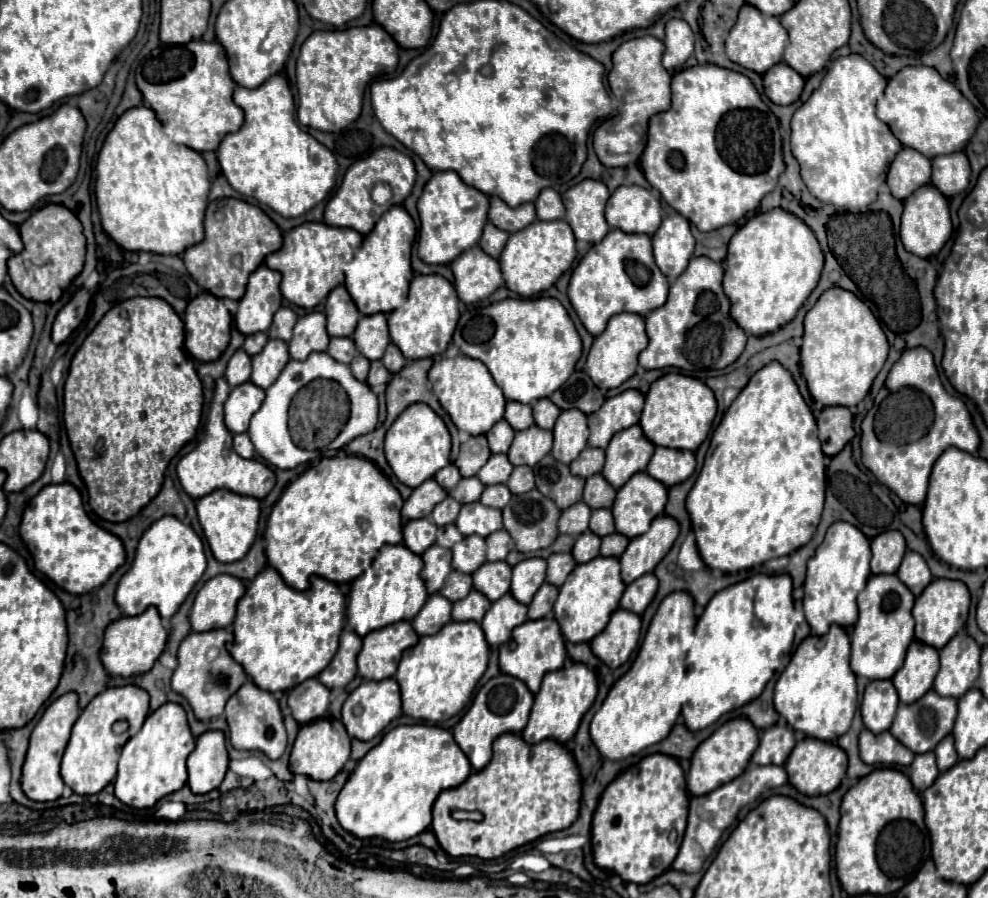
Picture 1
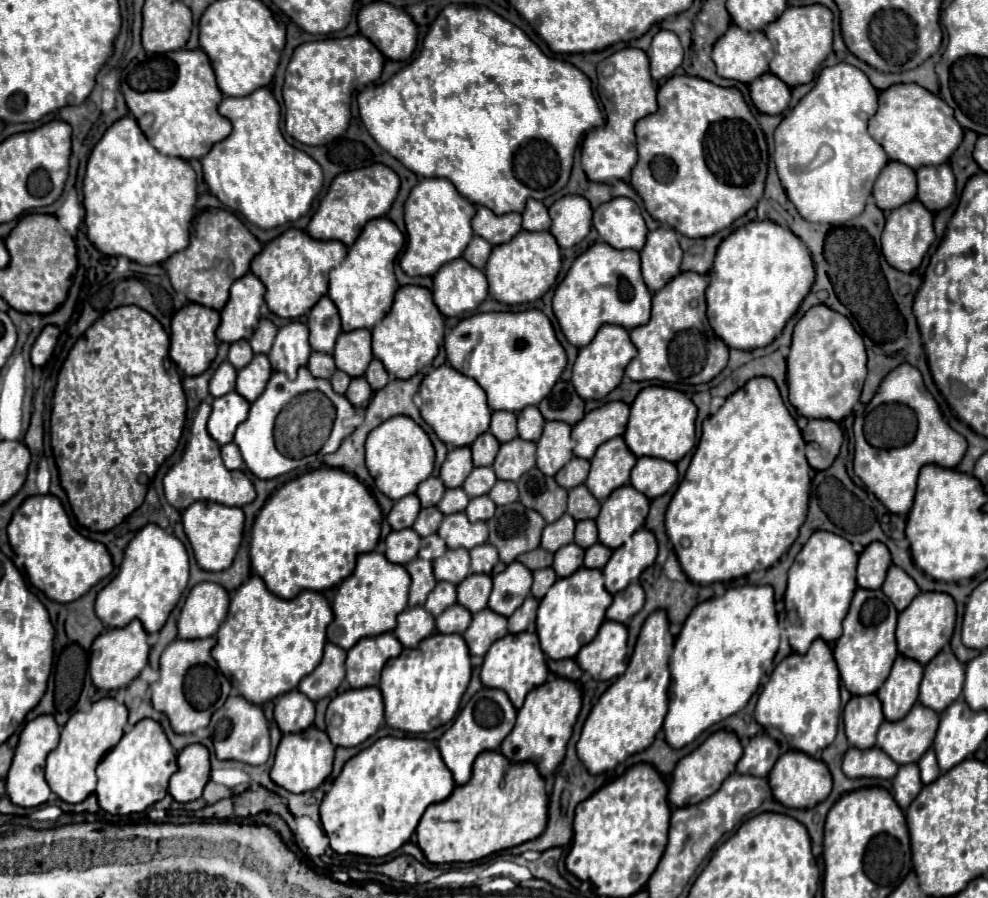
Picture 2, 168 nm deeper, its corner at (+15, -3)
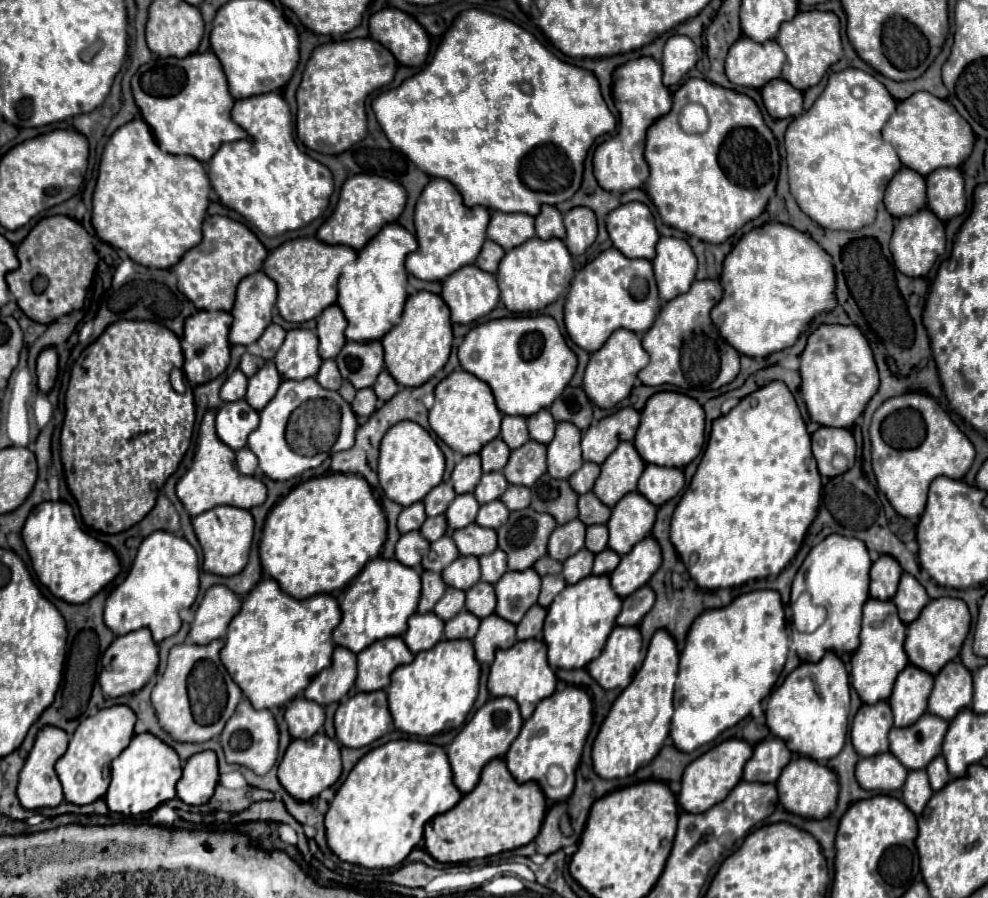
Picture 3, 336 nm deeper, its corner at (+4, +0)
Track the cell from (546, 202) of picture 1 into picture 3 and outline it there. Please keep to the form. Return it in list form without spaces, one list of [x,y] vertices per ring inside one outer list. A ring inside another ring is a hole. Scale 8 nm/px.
[[[541,205],[541,213],[535,217],[535,229],[537,229],[537,237],[541,239],[551,239],[551,237],[563,239],[565,227],[557,207]]]

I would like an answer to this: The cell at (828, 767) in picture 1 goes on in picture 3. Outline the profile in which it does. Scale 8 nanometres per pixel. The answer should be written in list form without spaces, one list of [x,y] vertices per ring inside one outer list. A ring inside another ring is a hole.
[[[795,757],[791,759],[791,763],[783,769],[781,777],[777,779],[777,789],[779,789],[779,801],[783,803],[783,807],[795,815],[803,815],[803,817],[813,817],[813,819],[823,819],[827,817],[835,805],[837,805],[837,793],[839,793],[839,779],[837,775],[817,763],[815,759],[807,759],[807,757]]]

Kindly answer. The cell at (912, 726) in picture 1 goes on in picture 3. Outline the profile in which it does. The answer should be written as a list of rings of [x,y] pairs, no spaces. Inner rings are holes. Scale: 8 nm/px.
[[[925,713],[909,727],[893,727],[889,731],[889,751],[911,771],[927,767],[935,755],[941,753],[943,735],[947,733],[947,721]]]

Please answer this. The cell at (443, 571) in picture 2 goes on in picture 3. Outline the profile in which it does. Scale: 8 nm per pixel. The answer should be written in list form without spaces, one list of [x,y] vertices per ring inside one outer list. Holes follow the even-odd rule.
[[[461,555],[449,567],[445,567],[441,571],[441,575],[449,587],[467,591],[471,585],[475,585],[479,581],[479,559],[475,559],[473,555],[469,555],[469,557]]]

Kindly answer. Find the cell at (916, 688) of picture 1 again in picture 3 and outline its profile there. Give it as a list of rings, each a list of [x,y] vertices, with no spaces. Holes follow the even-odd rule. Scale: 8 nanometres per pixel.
[[[907,665],[893,687],[893,693],[889,697],[893,717],[895,717],[895,727],[909,727],[927,711],[927,699],[931,695],[933,687],[933,675],[915,667]]]

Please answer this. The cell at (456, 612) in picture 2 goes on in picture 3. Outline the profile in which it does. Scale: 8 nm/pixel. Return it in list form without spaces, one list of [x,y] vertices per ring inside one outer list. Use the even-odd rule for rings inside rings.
[[[463,609],[459,611],[459,615],[455,615],[453,619],[445,623],[445,637],[447,639],[473,639],[477,629],[479,629],[479,617]]]

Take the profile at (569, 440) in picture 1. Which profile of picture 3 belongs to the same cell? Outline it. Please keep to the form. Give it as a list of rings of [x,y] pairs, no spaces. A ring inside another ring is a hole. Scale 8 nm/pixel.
[[[557,423],[553,441],[547,445],[547,469],[555,479],[571,477],[581,465],[581,431],[573,423]]]

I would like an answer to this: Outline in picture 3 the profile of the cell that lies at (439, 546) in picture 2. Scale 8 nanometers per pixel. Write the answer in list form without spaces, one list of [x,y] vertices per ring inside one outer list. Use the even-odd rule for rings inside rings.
[[[443,535],[441,539],[430,544],[429,555],[423,559],[421,565],[431,571],[443,571],[457,557],[459,557],[459,551],[457,551],[453,539],[449,535]]]

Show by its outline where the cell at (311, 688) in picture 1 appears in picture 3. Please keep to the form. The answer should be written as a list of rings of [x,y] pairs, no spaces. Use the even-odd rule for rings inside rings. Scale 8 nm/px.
[[[299,695],[289,701],[285,721],[293,739],[311,739],[311,735],[315,735],[325,723],[325,709],[319,703]]]

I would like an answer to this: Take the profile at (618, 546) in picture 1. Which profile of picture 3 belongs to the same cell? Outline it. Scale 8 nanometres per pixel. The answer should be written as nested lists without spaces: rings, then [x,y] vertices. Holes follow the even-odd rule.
[[[603,549],[601,553],[595,555],[595,567],[593,573],[595,575],[609,575],[617,565],[619,565],[619,555],[613,549]]]

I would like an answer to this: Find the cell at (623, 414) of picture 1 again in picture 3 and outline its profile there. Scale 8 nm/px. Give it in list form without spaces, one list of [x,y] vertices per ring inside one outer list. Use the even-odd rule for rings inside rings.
[[[623,407],[617,413],[603,417],[583,433],[583,459],[601,465],[621,441],[631,441],[635,437],[637,427],[639,411],[635,411],[633,407]]]

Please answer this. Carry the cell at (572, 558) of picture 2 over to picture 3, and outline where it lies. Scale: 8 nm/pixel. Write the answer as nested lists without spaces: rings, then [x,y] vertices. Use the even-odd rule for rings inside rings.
[[[581,549],[579,553],[571,555],[567,561],[563,561],[563,577],[567,583],[577,583],[579,579],[591,575],[593,569],[593,553],[589,549]]]

